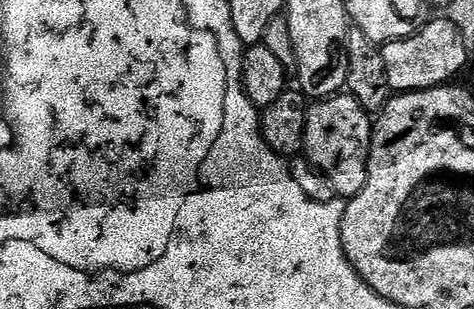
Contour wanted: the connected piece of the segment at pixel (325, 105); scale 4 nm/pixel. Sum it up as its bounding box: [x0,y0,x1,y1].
[305,94,372,197]

